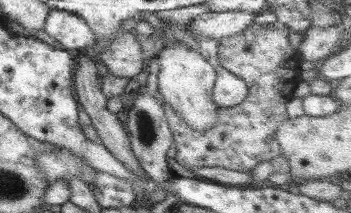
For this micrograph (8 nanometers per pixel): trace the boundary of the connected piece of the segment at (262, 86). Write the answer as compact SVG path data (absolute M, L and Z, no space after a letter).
M276 20L269 25L249 25L237 35L218 41L219 66L246 83L246 96L237 105L217 108L215 125L207 133L189 129L181 121L181 116L169 104L163 103L175 148L173 165L177 168L209 166L247 172L258 163L280 155L280 147L274 139L275 129L288 117L285 103L292 98L293 89L301 80L301 58L291 48L288 35L288 28Z

